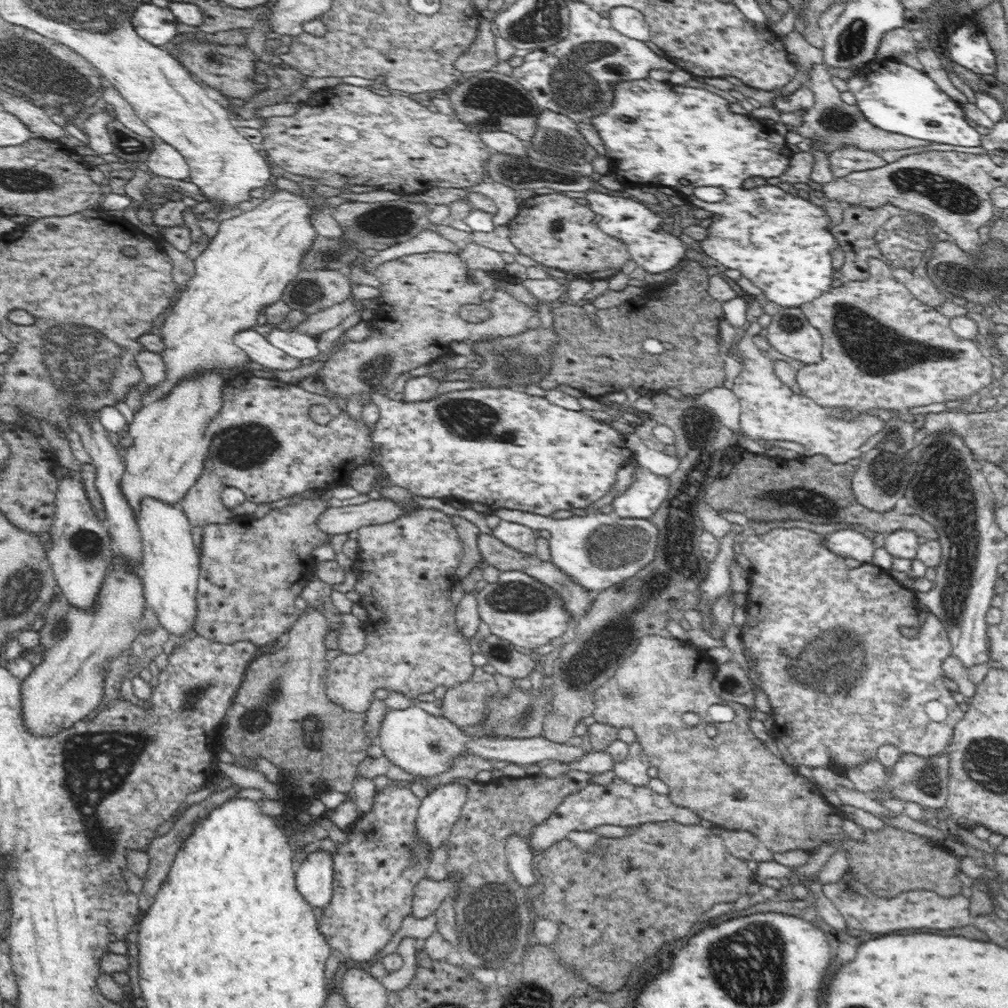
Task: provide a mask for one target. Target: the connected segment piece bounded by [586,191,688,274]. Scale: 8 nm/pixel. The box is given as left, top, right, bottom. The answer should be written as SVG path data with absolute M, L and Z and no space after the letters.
M594 191L586 193L586 200L589 209L600 216L598 227L605 234L626 244L631 260L644 271L660 274L676 269L683 262L688 248L684 247L680 239L668 232L667 226L671 222L656 215L657 212L650 210L648 204Z

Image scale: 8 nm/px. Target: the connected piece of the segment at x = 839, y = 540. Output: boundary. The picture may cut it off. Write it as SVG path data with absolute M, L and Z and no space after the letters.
M853 529L834 531L824 536L824 545L844 558L850 556L862 563L872 563L874 544L872 539Z

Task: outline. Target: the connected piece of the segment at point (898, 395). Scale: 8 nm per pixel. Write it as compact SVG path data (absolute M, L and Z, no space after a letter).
M874 258L868 273L870 278L867 280L844 280L842 286L832 288L823 296L799 307L809 323L823 336L821 362L802 366L797 371L796 381L802 394L820 406L868 414L876 408L906 411L914 406L963 400L992 383L994 361L982 355L974 340L956 335L950 319L921 304L905 284L893 276L888 264Z

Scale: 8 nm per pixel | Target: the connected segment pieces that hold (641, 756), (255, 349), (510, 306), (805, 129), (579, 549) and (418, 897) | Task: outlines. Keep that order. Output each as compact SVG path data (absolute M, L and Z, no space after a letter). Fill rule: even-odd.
M635 741L629 746L628 756L620 762L614 762L613 770L616 773L616 778L634 786L646 786L651 780L648 776L650 767L651 762L648 755L642 750L642 746Z
M252 329L238 332L234 343L248 355L248 359L272 370L290 371L302 366L301 362L270 344L267 338Z
M444 252L410 254L400 259L384 262L374 270L374 275L380 281L382 288L379 298L380 308L374 311L369 321L370 334L364 340L341 344L316 376L328 390L330 398L333 398L333 394L338 394L343 399L354 395L368 403L370 402L367 398L368 394L385 393L399 375L451 355L450 346L454 346L454 340L456 342L463 340L478 342L497 336L516 336L541 325L540 315L533 308L518 301L510 295L510 292L502 291L501 284L498 282L514 281L513 278L506 276L504 272L490 273L474 270L472 277L476 282L466 281L471 274L468 272L469 267L460 256L461 254ZM466 304L476 304L488 309L488 316L491 317L484 318L484 320L472 320L472 322L461 319L460 308Z
M813 64L813 69L809 72L810 80L808 87L814 93L814 106L805 112L802 119L804 122L800 126L792 126L785 124L791 136L792 132L802 135L802 138L810 139L812 143L820 143L820 147L830 154L842 145L854 145L862 150L872 151L872 153L880 152L880 150L902 149L902 148L920 148L920 146L930 146L932 142L923 141L917 138L910 138L896 134L894 132L886 132L881 128L870 124L858 105L848 105L840 99L840 91L833 85L832 76L827 71L824 64Z
M494 508L493 514L502 521L515 522L550 532L549 549L552 563L566 576L589 591L602 591L633 577L654 560L658 550L658 529L650 520L621 518L616 514L589 514L554 520L516 509Z
M445 878L440 881L422 879L414 887L412 916L426 918L434 913L442 900L451 898L458 890L456 879Z

